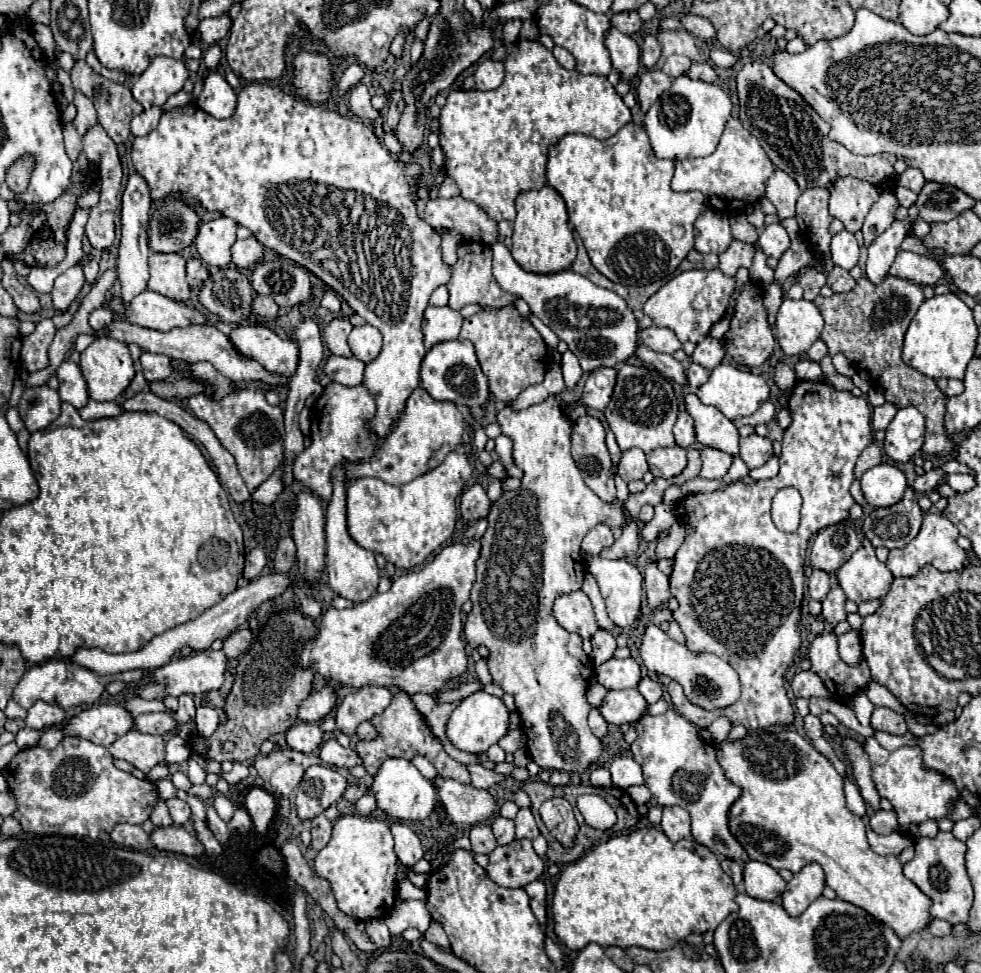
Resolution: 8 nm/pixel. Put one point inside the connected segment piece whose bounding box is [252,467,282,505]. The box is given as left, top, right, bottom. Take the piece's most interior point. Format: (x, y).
(266, 494)

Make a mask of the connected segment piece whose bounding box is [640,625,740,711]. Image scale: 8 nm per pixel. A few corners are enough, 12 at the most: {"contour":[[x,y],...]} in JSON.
{"contour":[[656,625],[640,657],[706,711],[734,705],[738,675],[712,653],[690,651]]}

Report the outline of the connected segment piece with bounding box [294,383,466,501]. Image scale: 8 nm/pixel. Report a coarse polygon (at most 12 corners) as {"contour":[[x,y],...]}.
{"contour":[[330,383],[294,479],[330,501],[332,467],[390,485],[440,465],[466,421],[424,387],[386,441],[364,385]]}

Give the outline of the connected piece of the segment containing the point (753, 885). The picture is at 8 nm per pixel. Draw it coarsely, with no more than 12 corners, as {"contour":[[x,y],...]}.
{"contour":[[768,863],[744,865],[750,897],[778,903],[784,879]]}

